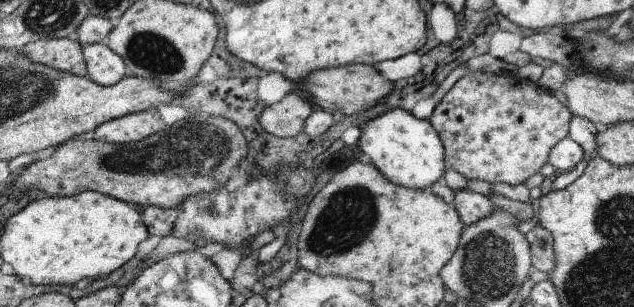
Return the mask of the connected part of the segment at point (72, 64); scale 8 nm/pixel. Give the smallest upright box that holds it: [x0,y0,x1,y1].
[23,39,87,77]

